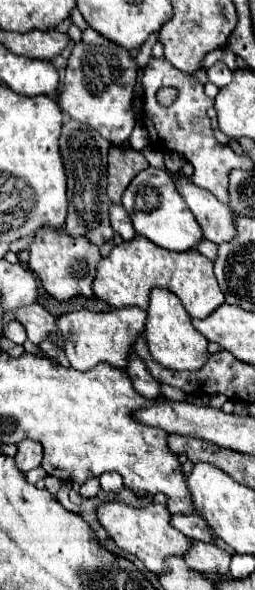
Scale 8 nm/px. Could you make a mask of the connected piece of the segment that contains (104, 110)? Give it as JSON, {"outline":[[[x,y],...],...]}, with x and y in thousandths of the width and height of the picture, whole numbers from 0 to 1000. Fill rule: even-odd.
{"outline":[[[333,47],[318,71],[286,78],[263,102],[247,156],[231,163],[231,180],[271,200],[349,210],[435,244],[475,244],[506,234],[529,214],[522,193],[522,149],[537,139],[529,98],[475,78],[427,71],[404,58],[365,47]]]}

